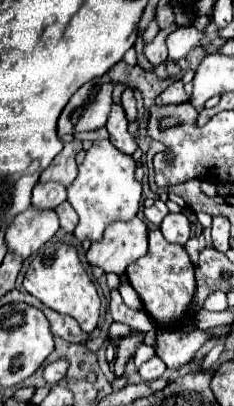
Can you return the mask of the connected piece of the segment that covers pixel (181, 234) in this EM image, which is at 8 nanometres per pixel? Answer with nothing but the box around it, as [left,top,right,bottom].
[161,213,191,245]

